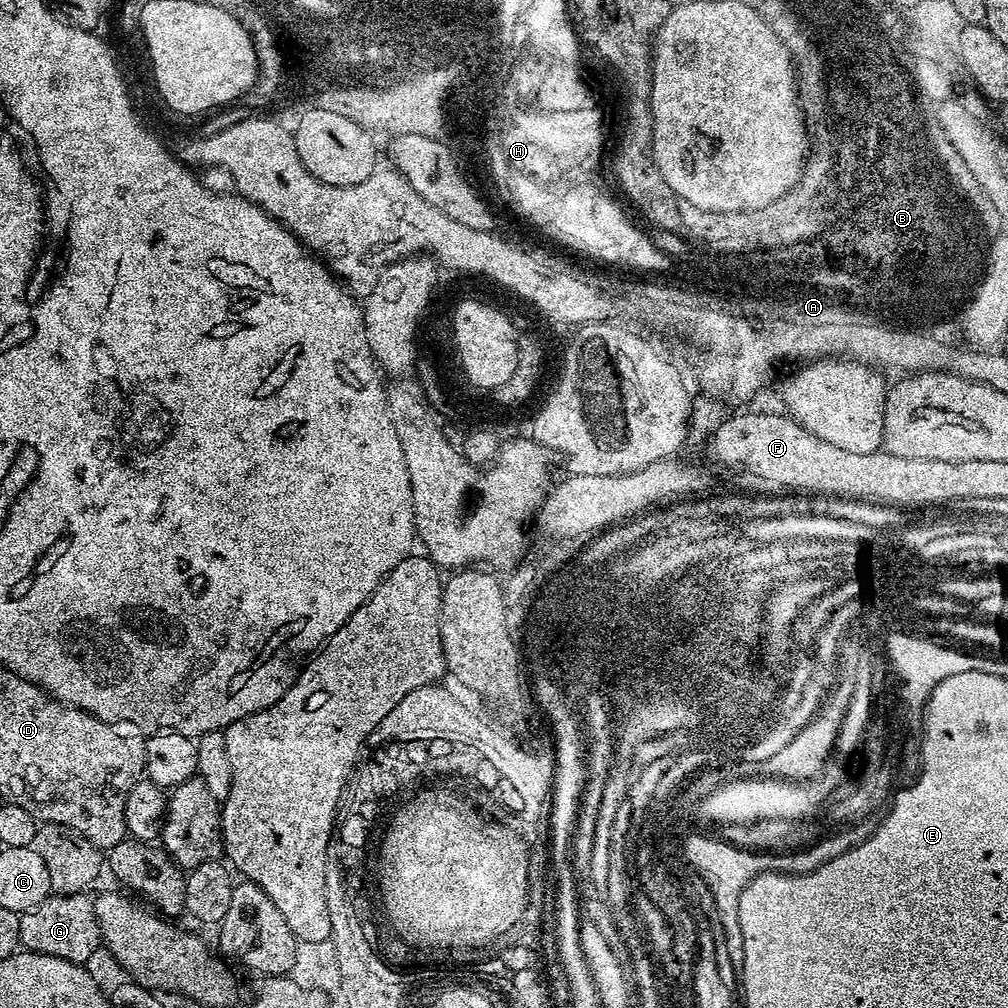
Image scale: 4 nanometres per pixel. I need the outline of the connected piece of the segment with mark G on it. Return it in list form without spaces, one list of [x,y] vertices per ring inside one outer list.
[[[83,892],[69,896],[53,894],[38,902],[38,906],[30,906],[30,910],[20,913],[20,943],[27,951],[84,966],[90,954],[102,944],[93,897]]]

